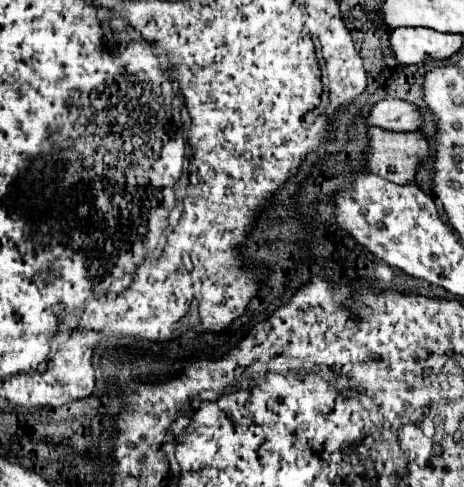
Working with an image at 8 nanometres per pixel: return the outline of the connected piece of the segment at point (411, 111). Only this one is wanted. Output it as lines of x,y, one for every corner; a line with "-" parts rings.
384,99
372,105
368,117
368,125
382,127
386,131
416,131
422,123
418,107
400,99

